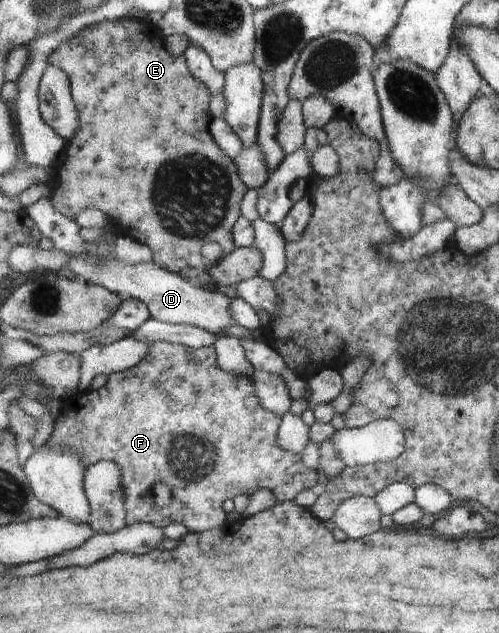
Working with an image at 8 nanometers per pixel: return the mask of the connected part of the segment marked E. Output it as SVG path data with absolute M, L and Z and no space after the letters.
M119 18L116 20L105 20L93 26L85 26L79 35L61 44L49 58L50 65L57 66L70 79L70 88L74 101L77 101L79 117L81 117L81 127L75 132L72 140L68 141L68 146L61 159L60 165L55 170L55 181L52 187L51 203L56 211L75 220L76 217L86 209L95 208L101 210L111 219L115 225L117 233L131 236L137 241L148 245L154 253L155 263L164 267L171 273L179 274L182 278L201 288L207 287L214 282L211 276L211 266L201 255L201 247L209 241L218 243L223 251L223 256L233 253L236 248L232 231L237 220L241 217L241 201L245 193L249 191L246 183L241 179L236 163L217 145L210 132L210 125L213 120L210 112L210 101L212 93L204 83L201 83L189 69L187 58L184 55L174 56L166 48L164 31L158 24L152 24L148 19L141 18Z

